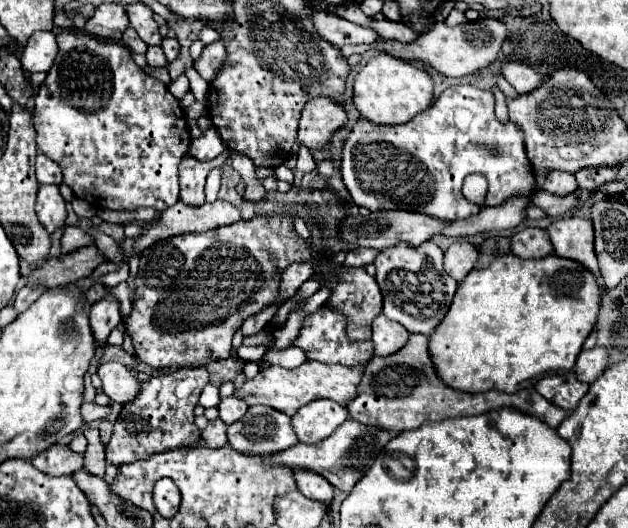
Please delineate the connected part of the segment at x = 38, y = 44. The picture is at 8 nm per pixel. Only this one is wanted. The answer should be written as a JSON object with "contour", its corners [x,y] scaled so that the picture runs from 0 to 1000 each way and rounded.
{"contour":[[[62,59],[46,70],[43,85],[33,100],[37,134],[78,134],[84,112],[91,104],[91,81],[84,59]]]}

